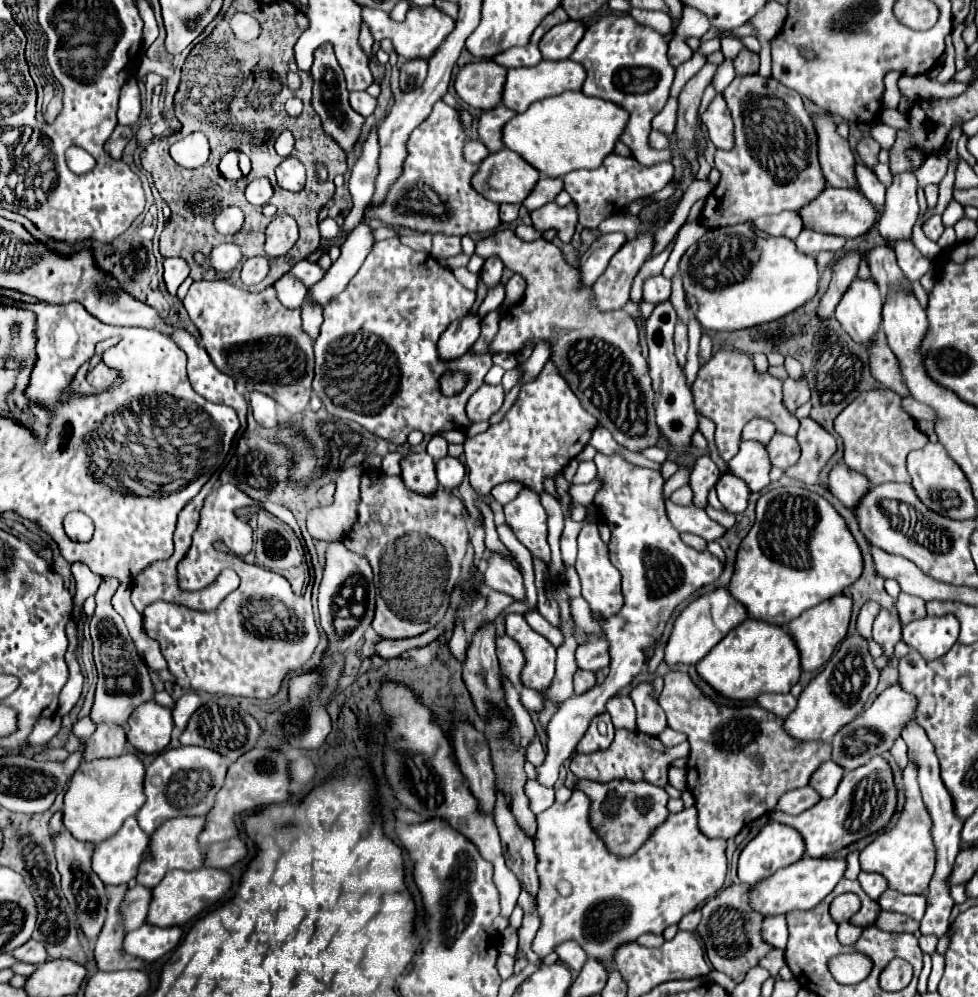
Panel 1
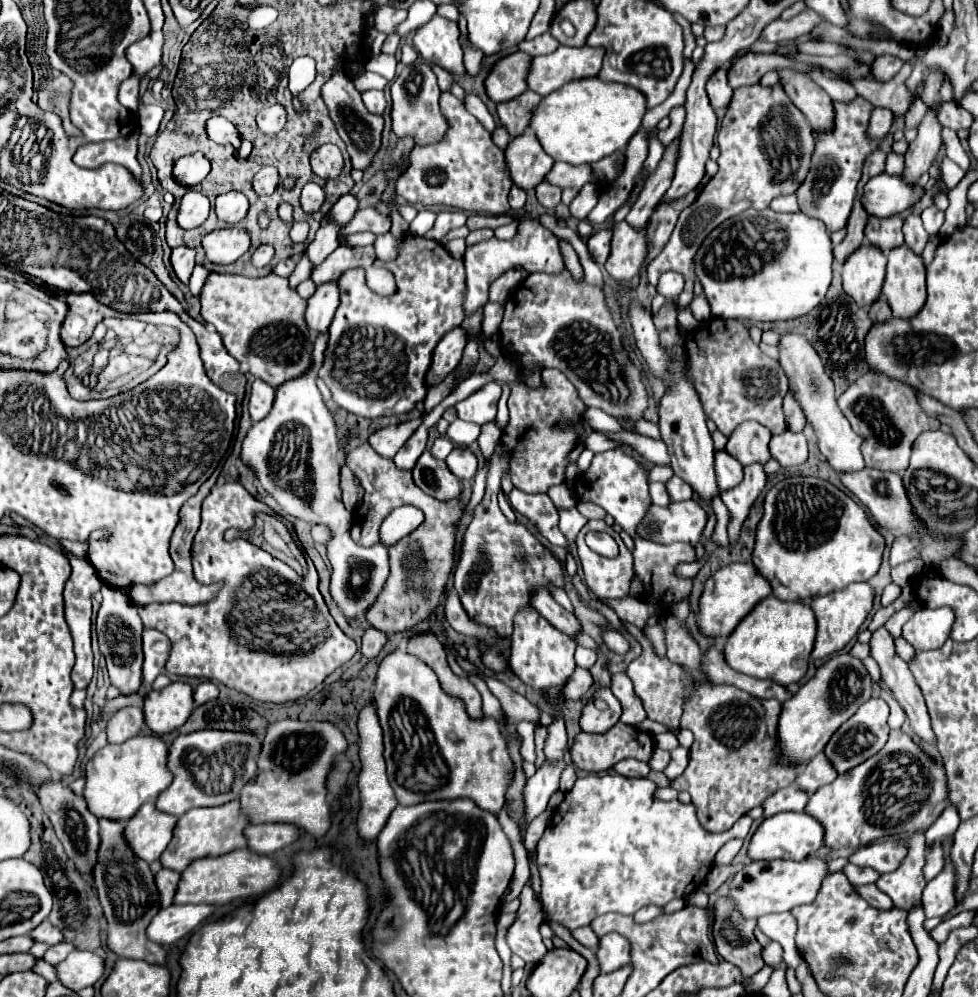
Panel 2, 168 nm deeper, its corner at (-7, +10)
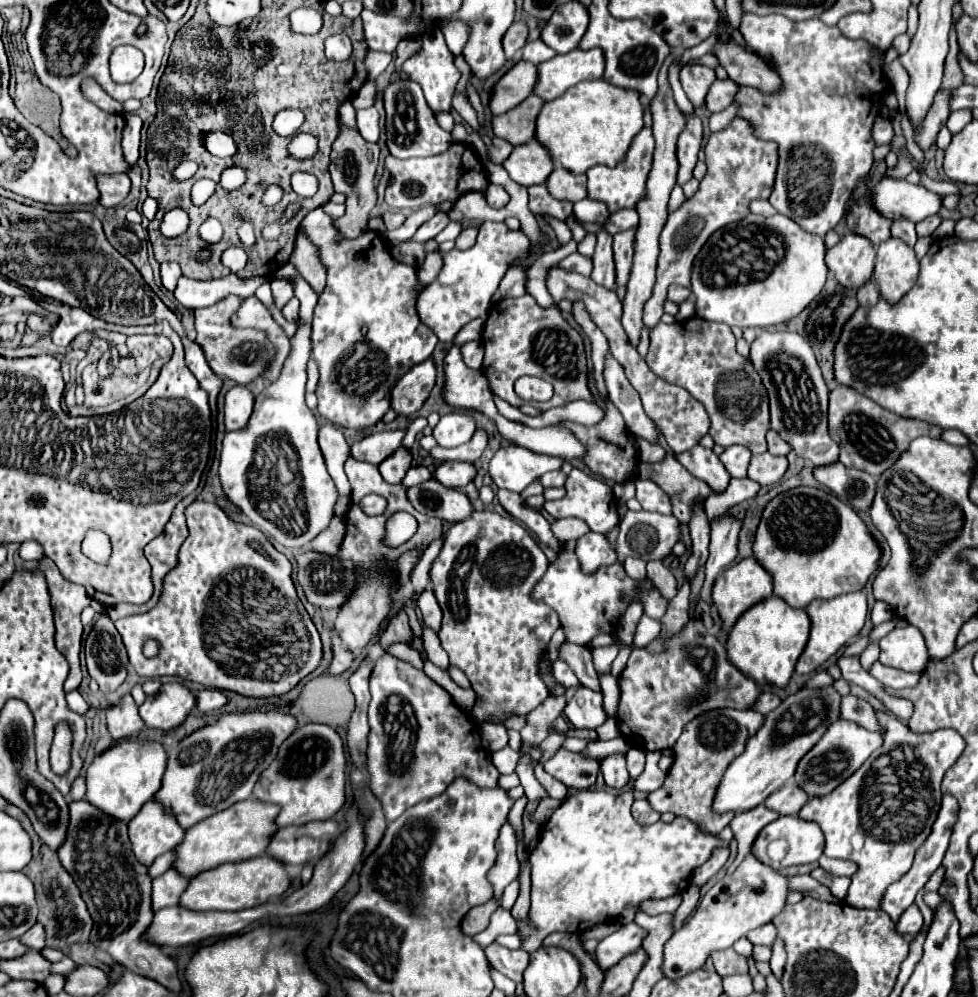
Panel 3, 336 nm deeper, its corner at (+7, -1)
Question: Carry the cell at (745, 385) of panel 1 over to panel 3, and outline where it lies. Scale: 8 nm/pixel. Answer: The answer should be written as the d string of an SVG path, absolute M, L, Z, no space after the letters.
M693 317L689 321L677 321L673 325L659 323L659 325L655 325L655 329L651 329L651 347L649 347L645 361L647 361L649 369L655 375L659 375L663 381L687 389L699 403L703 403L703 407L707 409L709 419L711 419L709 435L713 437L715 445L729 447L729 445L741 443L753 455L767 451L767 441L765 441L765 433L769 429L767 389L765 389L759 373L755 371L753 363L749 363L735 351L735 335L729 325L709 323L699 317Z

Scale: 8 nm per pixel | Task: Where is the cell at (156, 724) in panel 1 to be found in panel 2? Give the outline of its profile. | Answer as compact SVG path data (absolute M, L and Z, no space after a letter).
M171 682L163 690L151 690L145 698L145 722L155 734L167 734L185 724L195 708L193 688L187 682Z

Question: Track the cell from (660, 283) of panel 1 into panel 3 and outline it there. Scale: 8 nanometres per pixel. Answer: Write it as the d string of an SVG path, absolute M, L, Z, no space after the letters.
M671 285L669 291L667 291L667 299L673 301L673 303L681 303L681 301L685 301L689 295L691 295L691 291L685 289L685 287L679 287L679 285Z

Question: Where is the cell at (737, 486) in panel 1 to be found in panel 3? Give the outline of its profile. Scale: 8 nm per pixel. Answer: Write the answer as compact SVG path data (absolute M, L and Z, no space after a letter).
M697 445L697 447L677 455L677 461L687 471L691 471L691 475L705 481L715 495L719 495L719 493L723 493L727 489L731 475L711 449L705 449L705 447Z

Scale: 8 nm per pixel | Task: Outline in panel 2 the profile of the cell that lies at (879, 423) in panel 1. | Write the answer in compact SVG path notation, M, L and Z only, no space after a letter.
M867 372L855 380L855 384L851 384L851 388L839 396L839 408L851 422L851 428L863 436L861 454L865 458L865 466L891 470L897 474L903 474L907 468L915 438L925 430L937 430L941 426L937 418L931 418L927 412L923 412L917 394L909 386L897 384L895 380L875 372Z

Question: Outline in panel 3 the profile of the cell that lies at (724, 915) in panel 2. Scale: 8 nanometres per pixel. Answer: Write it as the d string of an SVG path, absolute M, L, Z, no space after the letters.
M721 949L721 951L713 951L711 953L715 971L721 977L729 977L735 973L747 973L747 959L739 953L735 953L733 949Z

